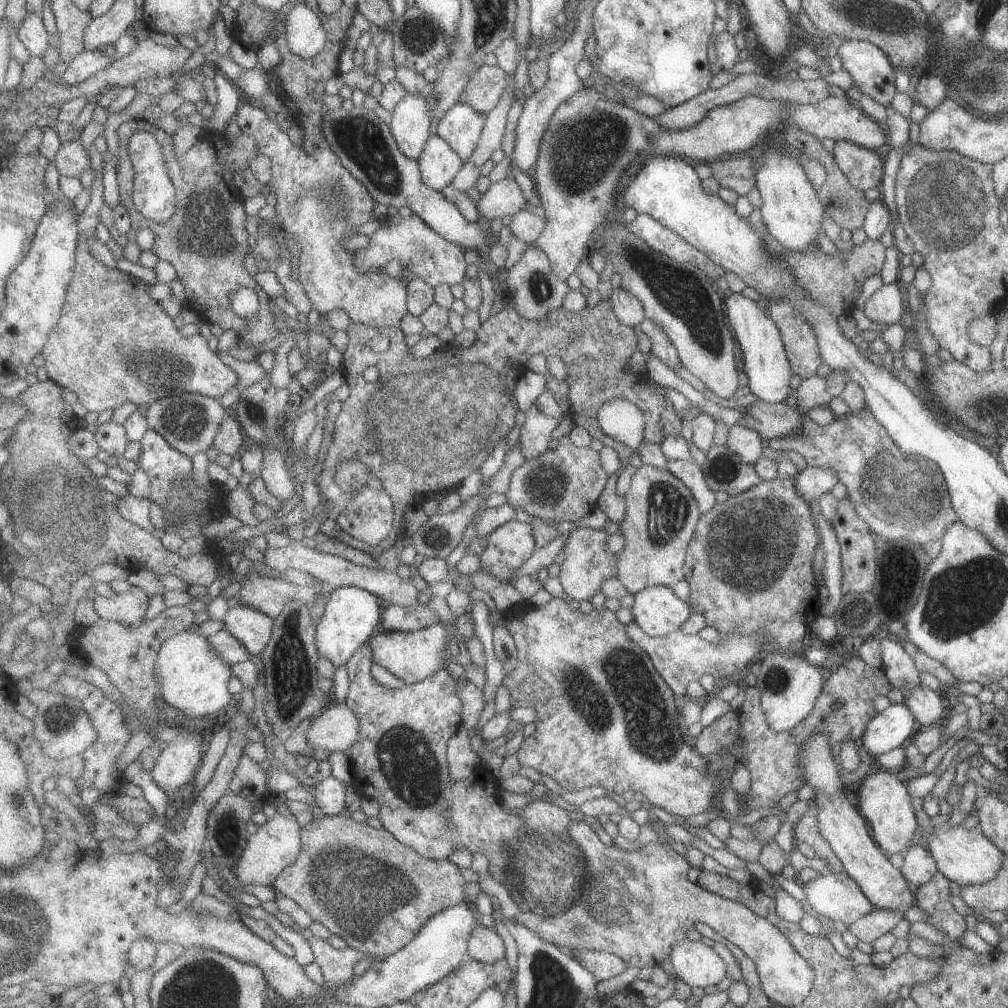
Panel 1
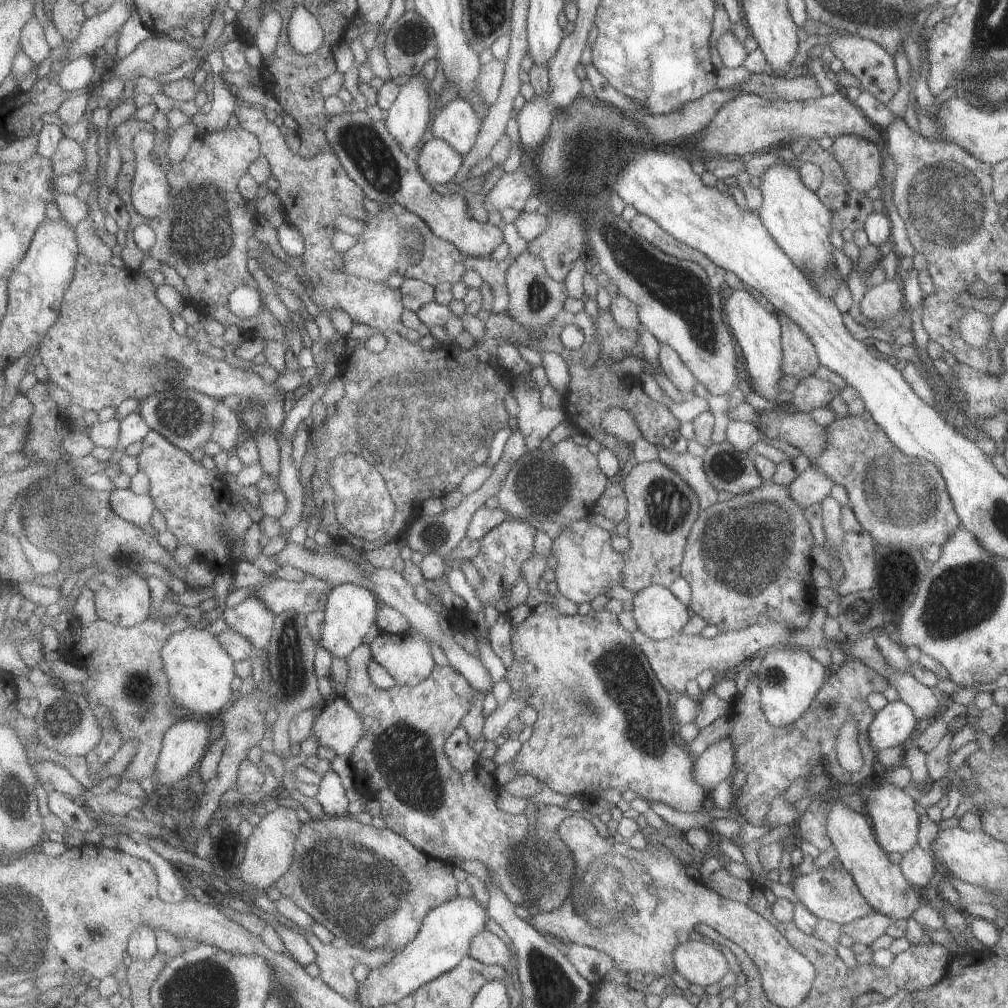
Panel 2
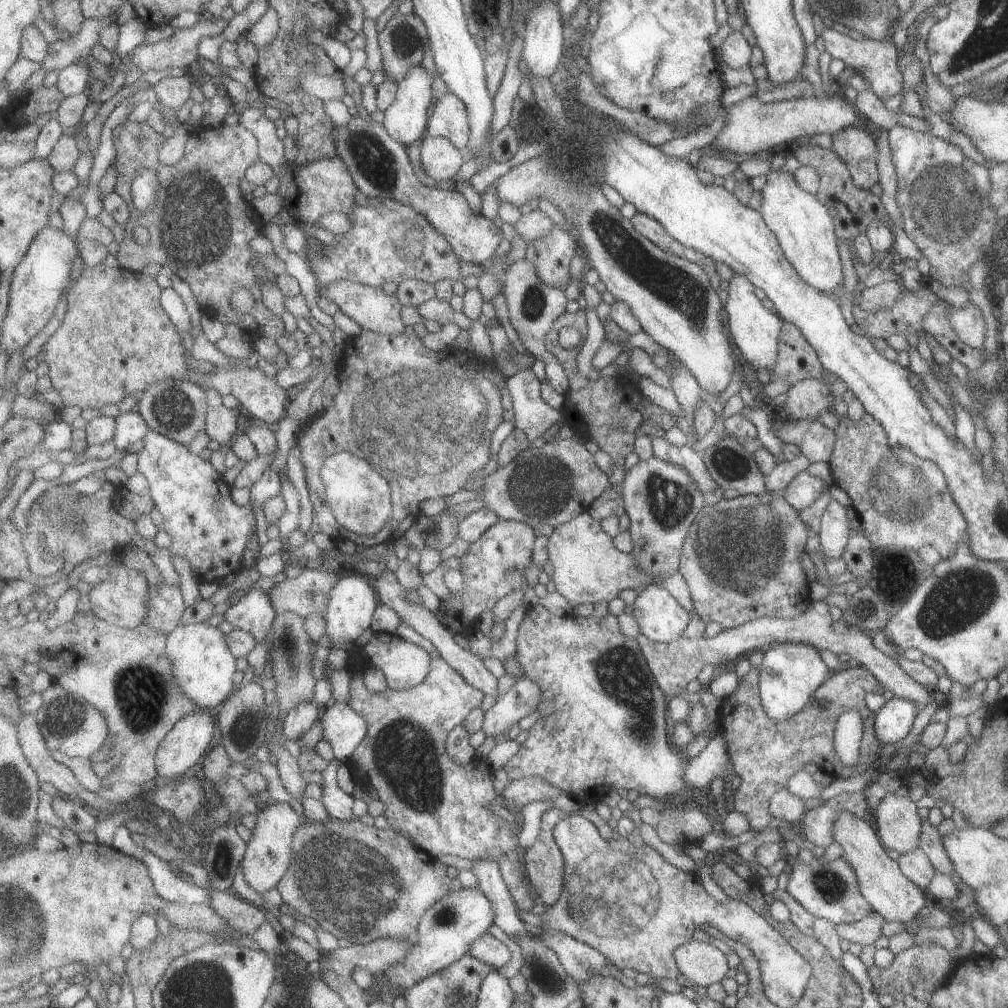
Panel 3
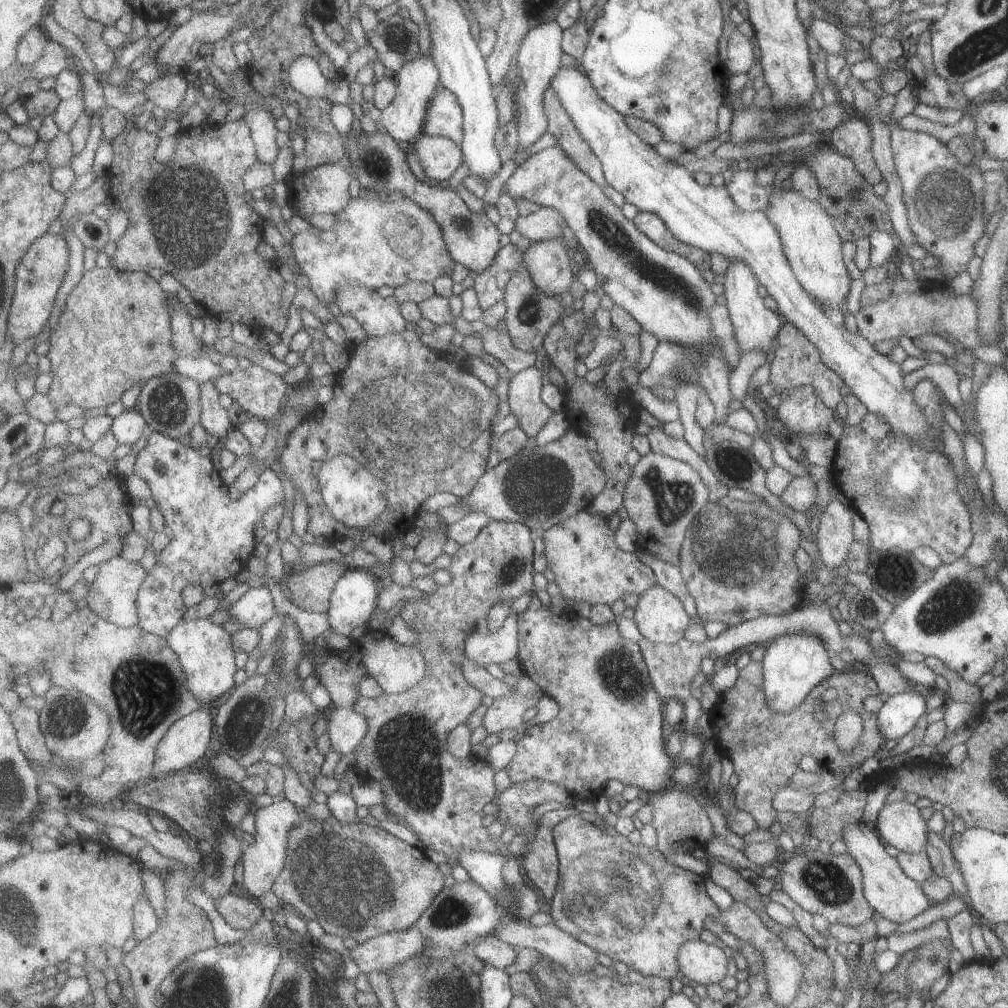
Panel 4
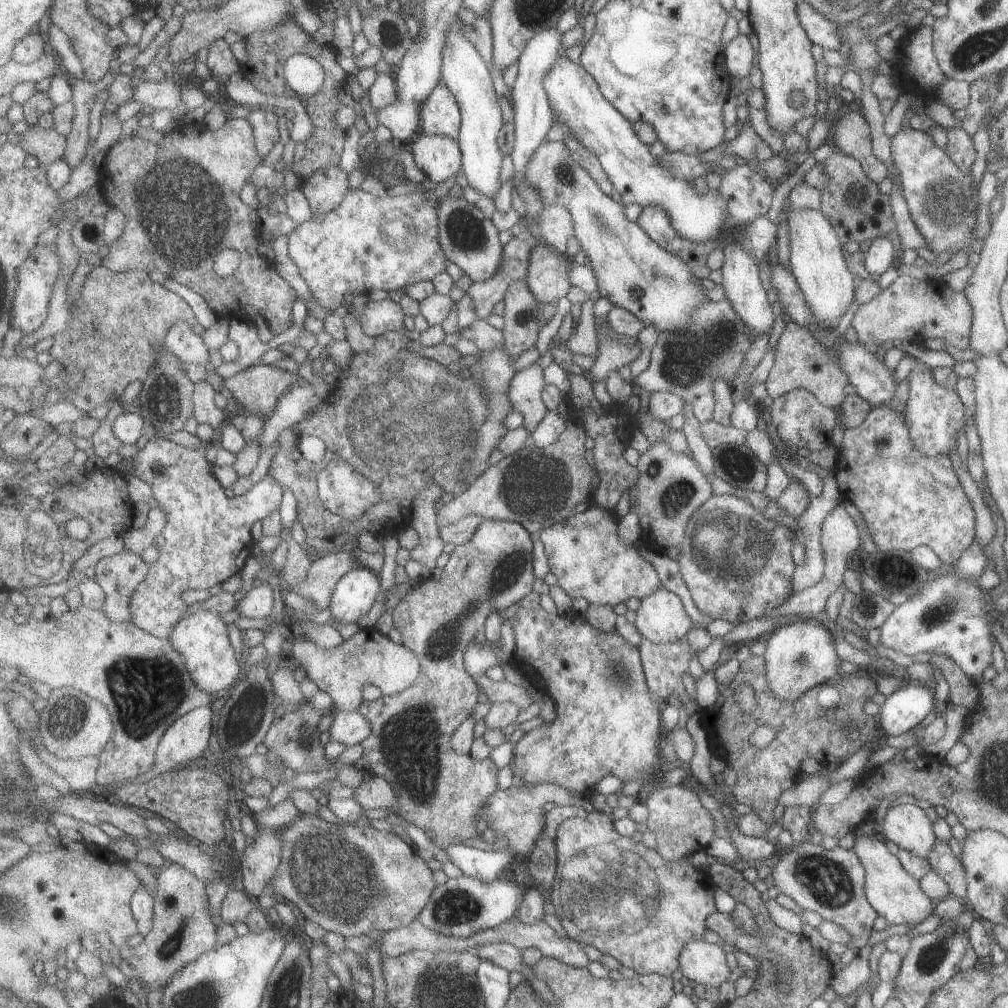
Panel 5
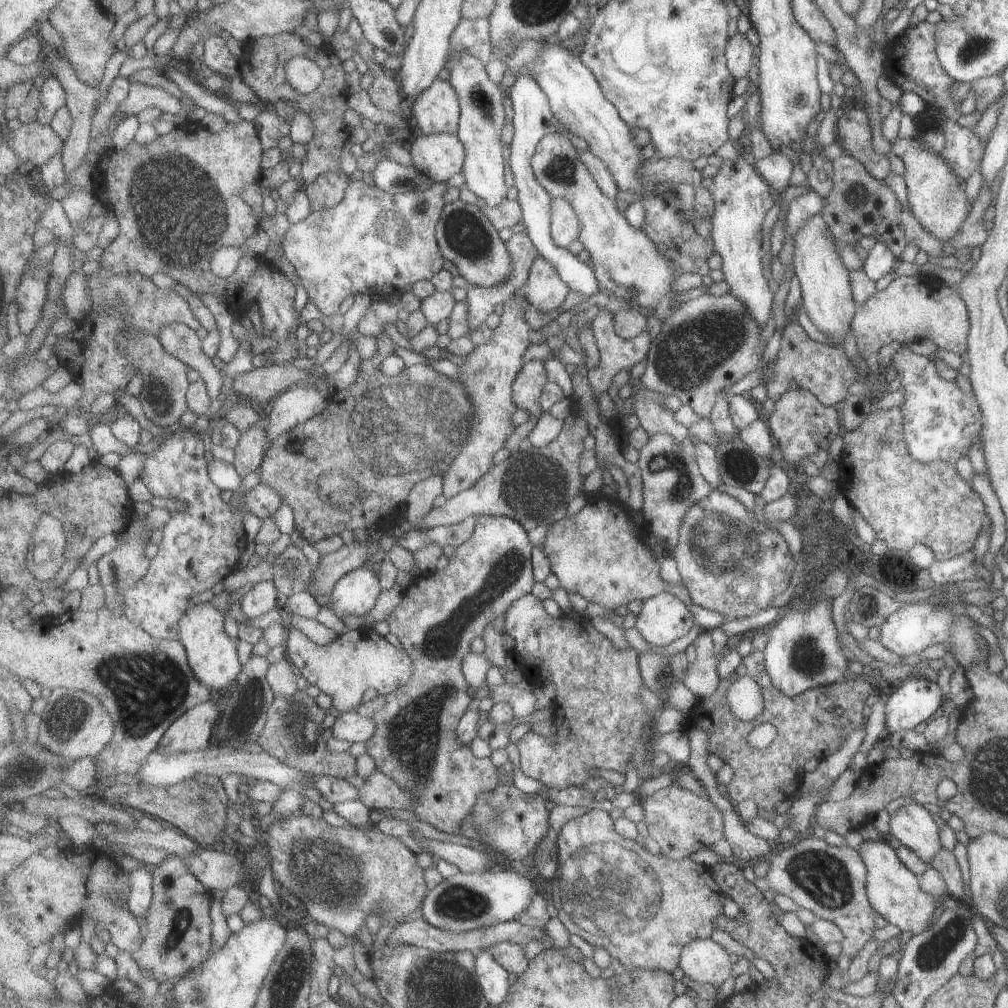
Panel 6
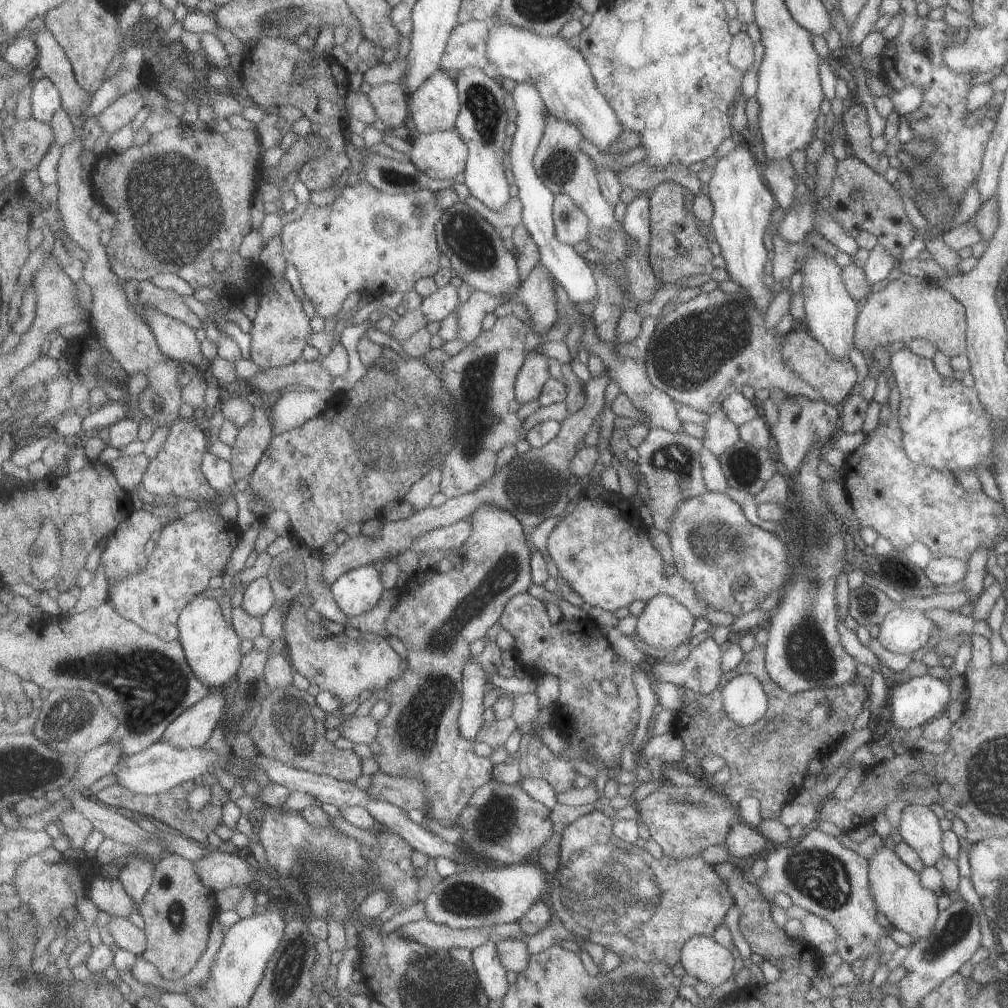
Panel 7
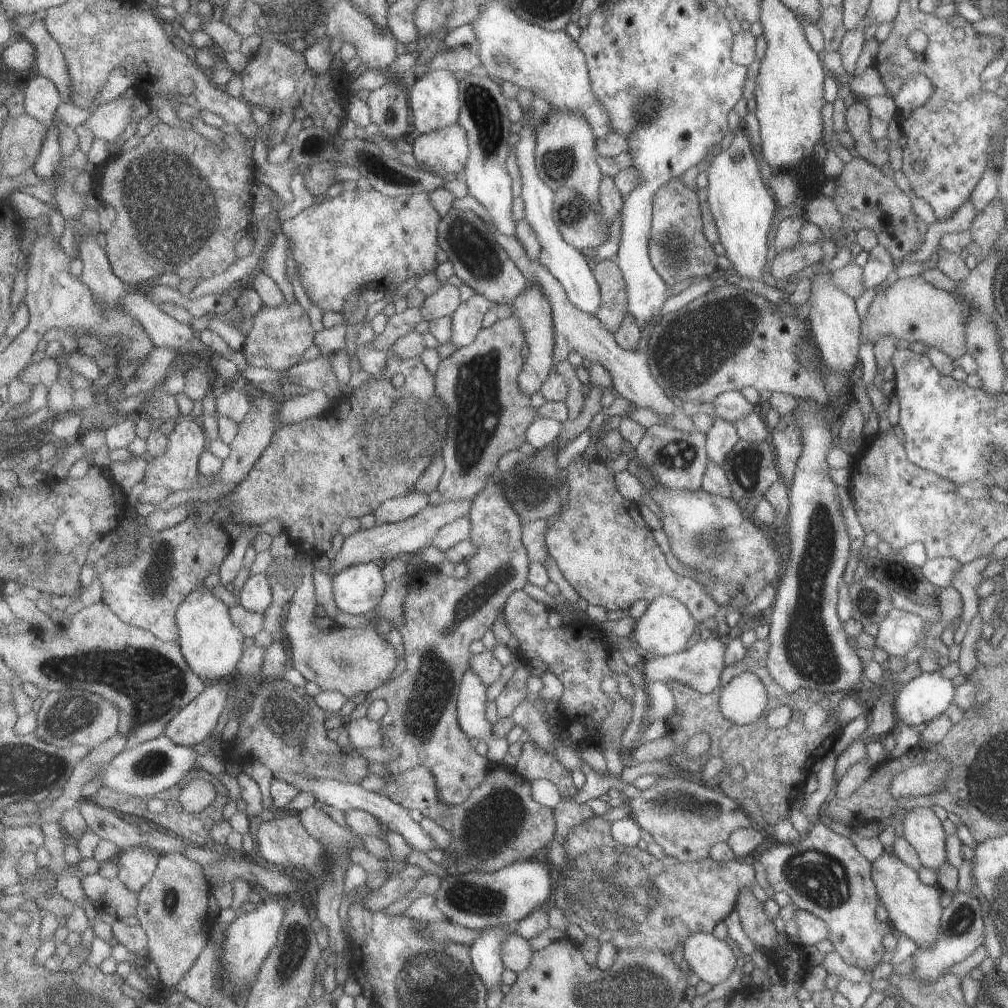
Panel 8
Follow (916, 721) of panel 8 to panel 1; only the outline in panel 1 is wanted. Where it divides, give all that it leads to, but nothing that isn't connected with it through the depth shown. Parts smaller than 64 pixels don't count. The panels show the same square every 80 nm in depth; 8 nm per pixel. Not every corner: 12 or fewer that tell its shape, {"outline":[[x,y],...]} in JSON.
{"outline":[[890,704],[865,726],[861,743],[874,758],[904,745],[915,721]]}

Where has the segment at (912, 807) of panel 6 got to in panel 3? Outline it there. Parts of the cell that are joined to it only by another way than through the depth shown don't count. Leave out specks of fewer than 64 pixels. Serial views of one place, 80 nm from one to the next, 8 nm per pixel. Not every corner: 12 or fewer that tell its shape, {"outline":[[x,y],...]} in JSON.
{"outline":[[886,793],[870,821],[884,849],[919,846],[911,800]]}

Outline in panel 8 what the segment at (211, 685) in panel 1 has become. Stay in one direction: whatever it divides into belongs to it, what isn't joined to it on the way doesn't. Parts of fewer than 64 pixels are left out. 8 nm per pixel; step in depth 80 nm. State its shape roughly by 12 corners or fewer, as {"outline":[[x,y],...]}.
{"outline":[[195,589],[177,615],[193,672],[219,680],[238,670],[245,635],[230,606]]}

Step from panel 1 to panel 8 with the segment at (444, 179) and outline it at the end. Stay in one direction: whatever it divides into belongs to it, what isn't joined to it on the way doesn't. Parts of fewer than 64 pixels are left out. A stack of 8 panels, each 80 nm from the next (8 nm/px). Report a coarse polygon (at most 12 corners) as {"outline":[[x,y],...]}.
{"outline":[[455,125],[413,142],[417,166],[436,175],[462,174],[471,154]]}

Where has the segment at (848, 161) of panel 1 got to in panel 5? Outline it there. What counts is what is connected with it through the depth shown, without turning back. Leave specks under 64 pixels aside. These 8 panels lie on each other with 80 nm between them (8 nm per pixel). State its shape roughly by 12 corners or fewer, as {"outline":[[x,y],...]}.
{"outline":[[859,110],[837,115],[833,144],[874,184],[887,177]]}

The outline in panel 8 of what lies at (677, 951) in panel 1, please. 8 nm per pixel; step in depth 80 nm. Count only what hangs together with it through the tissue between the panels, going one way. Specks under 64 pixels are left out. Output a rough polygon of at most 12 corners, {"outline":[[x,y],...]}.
{"outline":[[703,931],[683,945],[689,972],[711,985],[735,972],[737,954]]}

